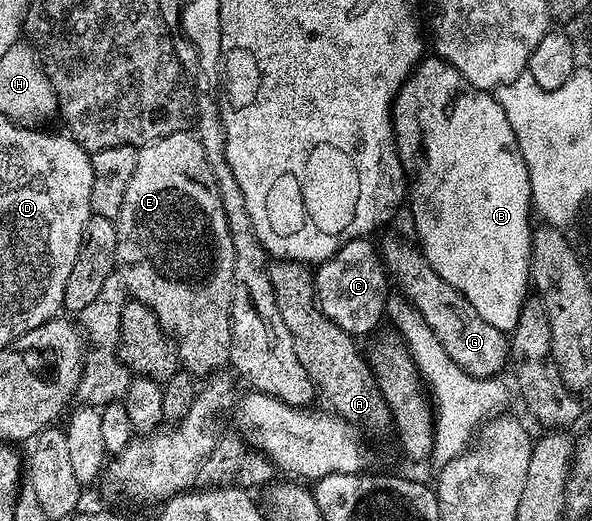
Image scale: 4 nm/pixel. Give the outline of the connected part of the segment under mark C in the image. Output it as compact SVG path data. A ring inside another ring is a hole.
M361 237L342 245L338 253L319 264L314 271L316 282L316 306L322 313L333 316L352 329L367 326L385 313L390 296L390 276L384 270L384 261L375 242Z

